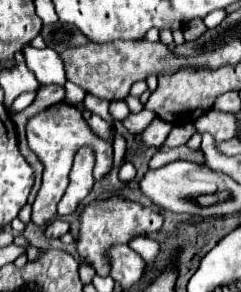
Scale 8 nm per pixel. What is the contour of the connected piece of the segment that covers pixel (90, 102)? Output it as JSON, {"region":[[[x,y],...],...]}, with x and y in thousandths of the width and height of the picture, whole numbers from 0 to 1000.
{"region":[[[361,322],[353,329],[353,342],[344,342],[344,363],[353,363],[353,377],[369,377],[378,390],[402,390],[402,397],[419,397],[427,411],[444,411],[444,418],[469,418],[469,397],[452,390],[452,349],[436,349],[436,342],[419,342],[419,336],[386,336],[378,322]]]}

